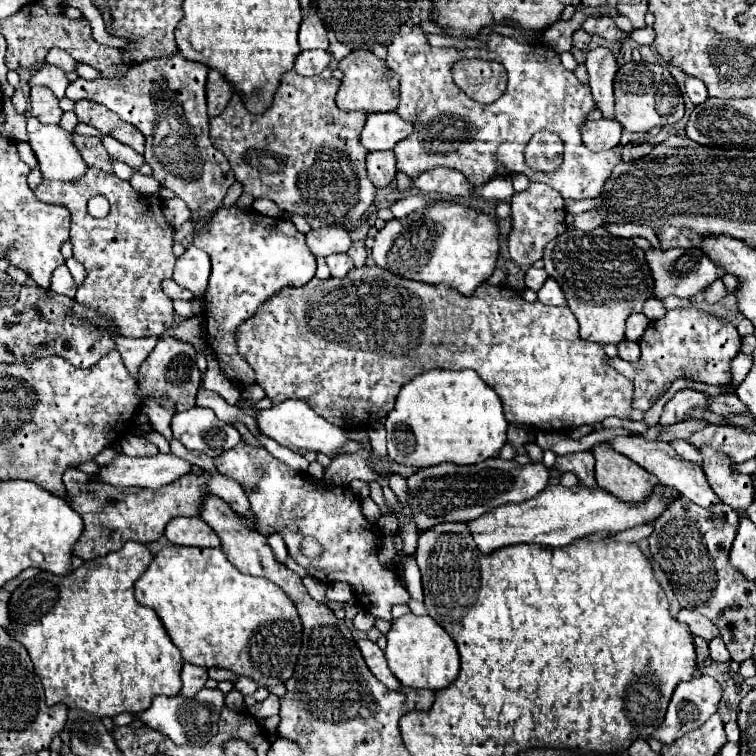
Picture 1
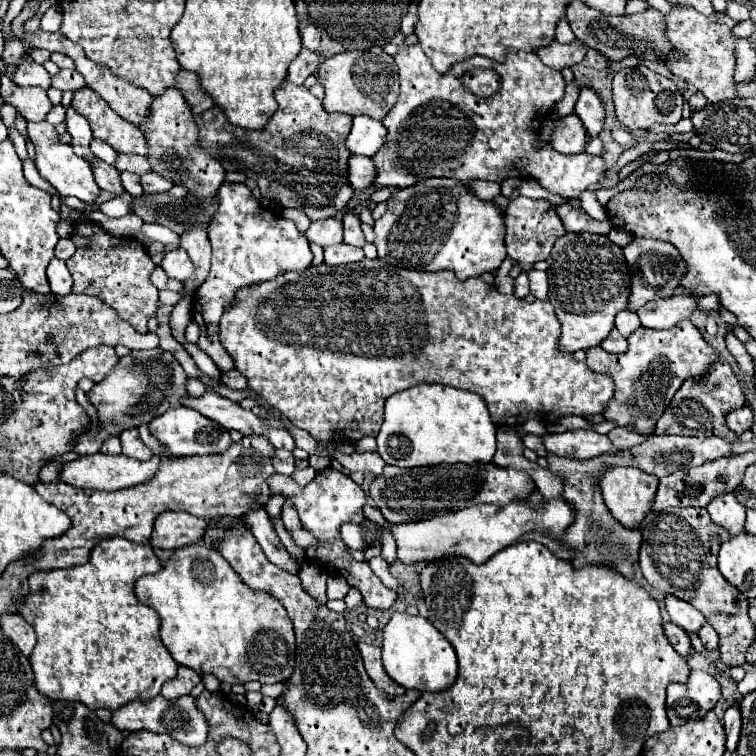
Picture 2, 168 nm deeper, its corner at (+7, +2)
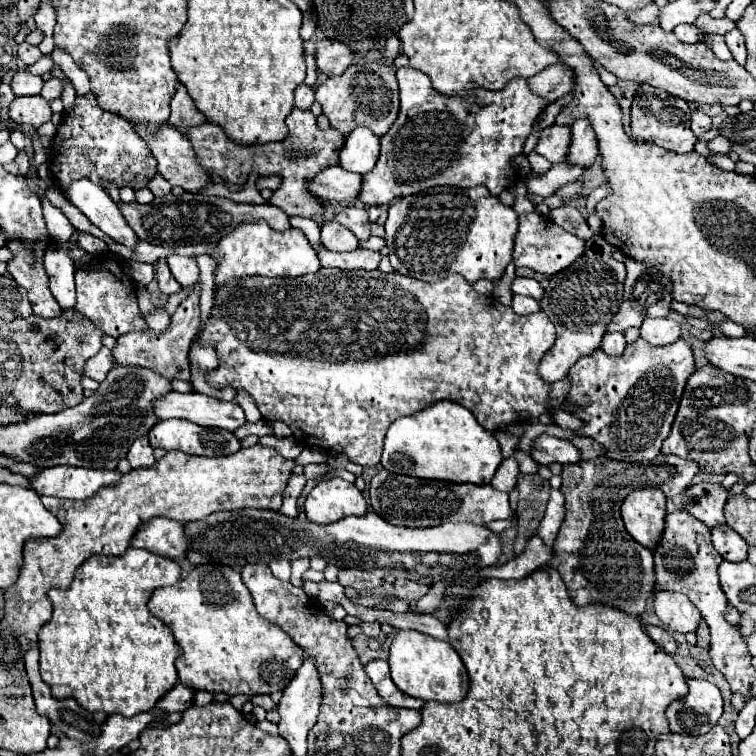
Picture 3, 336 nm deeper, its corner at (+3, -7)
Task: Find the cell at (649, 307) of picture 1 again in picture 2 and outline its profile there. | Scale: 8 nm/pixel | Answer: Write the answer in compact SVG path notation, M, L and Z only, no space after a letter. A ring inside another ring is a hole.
M689 293L689 295L673 295L667 299L653 299L645 303L635 313L641 319L643 327L649 329L669 329L677 325L683 319L689 319L689 315L697 309L697 301L701 295Z

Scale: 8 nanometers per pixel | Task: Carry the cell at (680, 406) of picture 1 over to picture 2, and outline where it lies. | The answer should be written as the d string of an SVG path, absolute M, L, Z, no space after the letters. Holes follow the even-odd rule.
M717 361L717 371L709 371L699 383L697 381L685 381L681 389L675 393L673 401L669 403L669 409L659 417L655 435L697 435L697 437L723 437L727 441L737 441L737 435L725 425L725 415L737 407L745 405L745 395L739 387L737 375L731 369L727 361Z

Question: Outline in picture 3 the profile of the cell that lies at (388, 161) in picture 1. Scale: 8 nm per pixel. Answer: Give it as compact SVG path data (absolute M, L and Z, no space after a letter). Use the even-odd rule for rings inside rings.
M329 166L329 170L321 170L313 182L309 182L309 194L321 198L323 202L353 202L361 190L361 174L347 172L341 166Z

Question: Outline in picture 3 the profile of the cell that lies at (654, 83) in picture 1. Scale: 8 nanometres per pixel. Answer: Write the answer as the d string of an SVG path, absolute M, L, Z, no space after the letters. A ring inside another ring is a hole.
M639 86L635 100L633 100L633 108L631 108L631 136L635 140L645 140L645 142L653 142L665 150L683 154L683 152L693 152L693 146L697 142L697 136L691 132L689 128L689 106L685 100L675 98L673 94L653 88L653 86Z

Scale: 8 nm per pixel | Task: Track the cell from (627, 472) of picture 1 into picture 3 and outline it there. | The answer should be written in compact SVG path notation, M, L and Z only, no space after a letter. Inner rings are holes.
M657 488L633 490L621 506L621 516L627 532L641 546L653 550L665 530L665 494Z

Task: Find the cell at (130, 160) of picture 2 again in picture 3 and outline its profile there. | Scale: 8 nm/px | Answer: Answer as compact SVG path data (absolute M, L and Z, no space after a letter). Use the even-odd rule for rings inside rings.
M159 174L149 182L149 190L155 194L155 196L167 196L167 194L171 194L171 184L169 182L165 182Z

